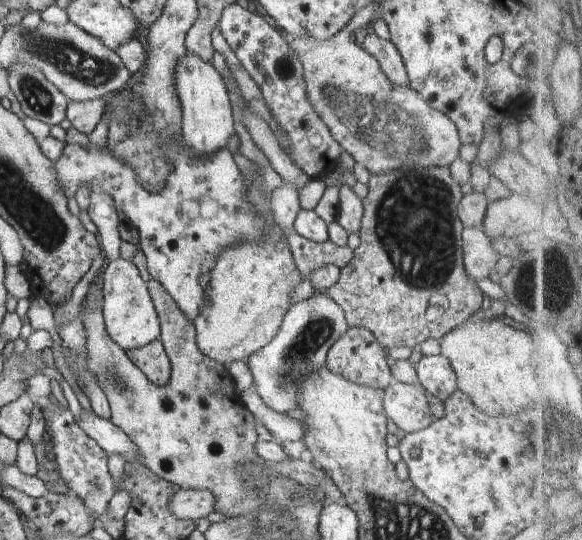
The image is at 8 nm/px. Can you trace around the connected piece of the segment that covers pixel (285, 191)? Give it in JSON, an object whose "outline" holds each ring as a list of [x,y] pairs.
{"outline":[[[283,180],[283,184],[272,192],[270,209],[274,222],[283,230],[283,234],[287,236],[287,232],[293,232],[294,221],[300,210],[297,188]]]}

